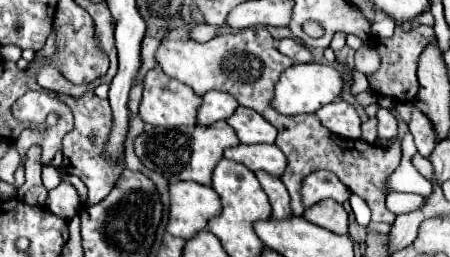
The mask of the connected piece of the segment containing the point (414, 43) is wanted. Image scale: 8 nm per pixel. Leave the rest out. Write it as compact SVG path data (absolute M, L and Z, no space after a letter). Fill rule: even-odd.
M416 25L410 31L406 32L401 27L396 26L394 34L390 39L378 39L374 41L380 57L382 57L382 65L380 69L368 77L370 87L378 93L378 95L390 95L396 101L414 101L416 93L418 93L418 79L416 79L416 67L418 67L418 57L424 51L426 45L430 45L434 39L434 29L426 27L426 25Z

